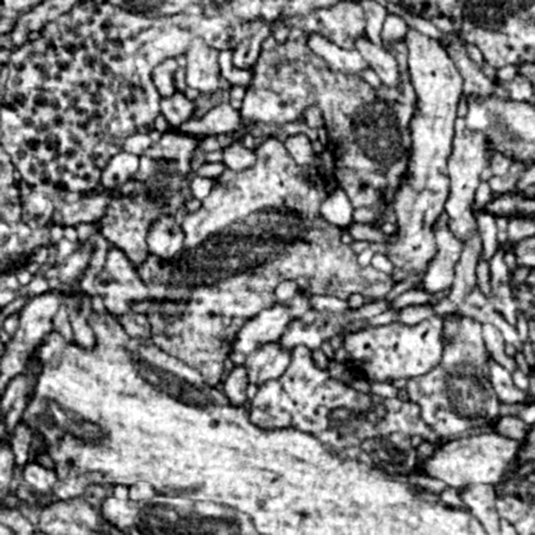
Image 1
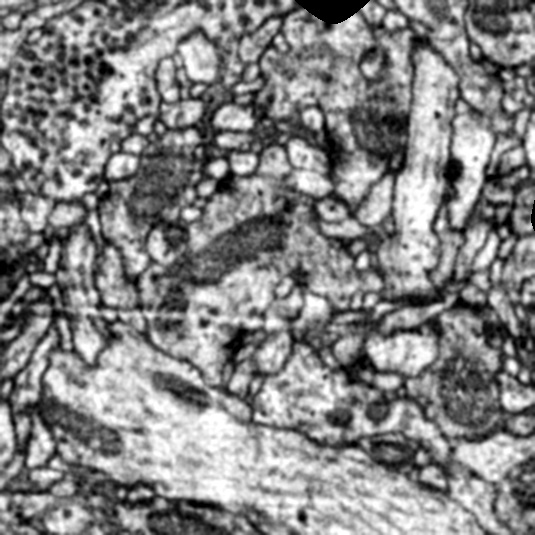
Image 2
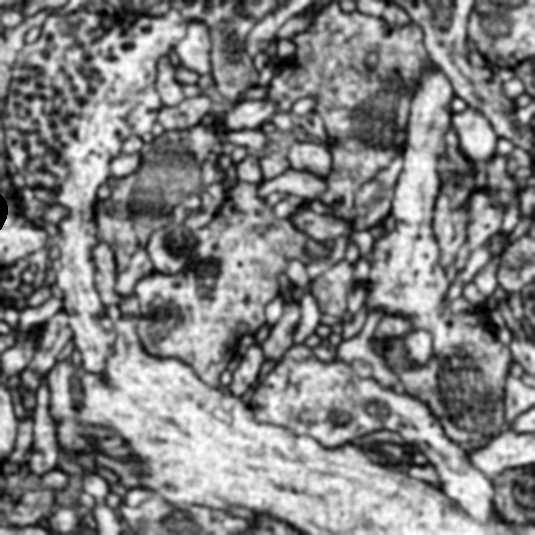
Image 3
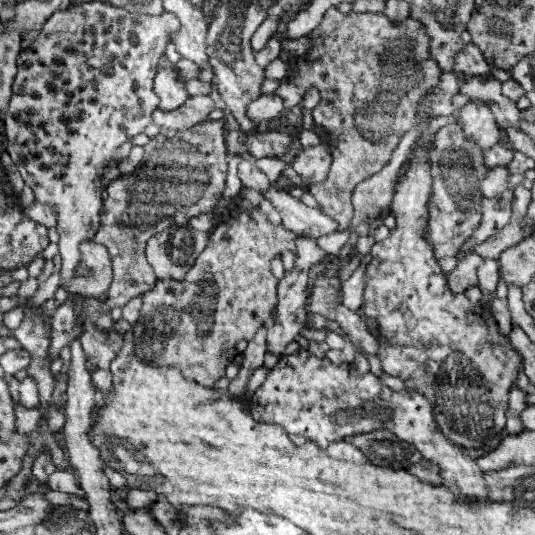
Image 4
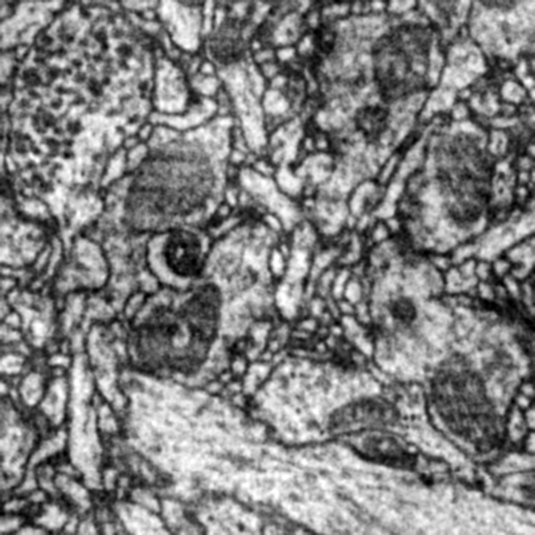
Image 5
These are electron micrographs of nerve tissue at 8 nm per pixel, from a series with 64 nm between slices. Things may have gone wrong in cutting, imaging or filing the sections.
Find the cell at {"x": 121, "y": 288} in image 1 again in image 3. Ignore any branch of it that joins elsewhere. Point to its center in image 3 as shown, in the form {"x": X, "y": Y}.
{"x": 106, "y": 261}

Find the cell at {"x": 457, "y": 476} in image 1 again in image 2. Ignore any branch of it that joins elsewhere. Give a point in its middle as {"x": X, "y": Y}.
{"x": 491, "y": 460}

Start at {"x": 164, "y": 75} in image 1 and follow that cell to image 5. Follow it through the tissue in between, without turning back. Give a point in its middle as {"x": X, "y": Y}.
{"x": 172, "y": 94}

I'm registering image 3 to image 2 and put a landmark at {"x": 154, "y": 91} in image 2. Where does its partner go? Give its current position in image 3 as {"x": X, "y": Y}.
{"x": 154, "y": 91}

